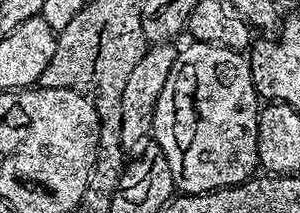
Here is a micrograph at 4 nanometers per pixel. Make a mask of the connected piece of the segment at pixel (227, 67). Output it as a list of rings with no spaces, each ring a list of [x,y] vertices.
[[[192,41],[190,45],[176,53],[169,80],[165,80],[165,88],[161,88],[153,137],[161,152],[165,152],[165,160],[169,160],[176,187],[184,195],[210,194],[213,190],[241,186],[256,173],[261,99],[255,93],[250,61],[240,51],[217,42]]]

